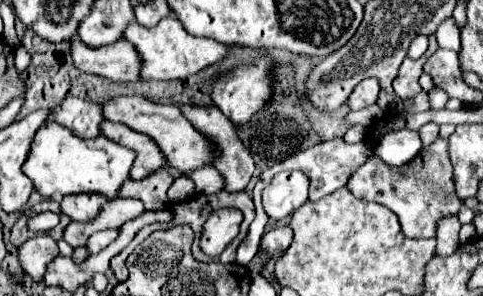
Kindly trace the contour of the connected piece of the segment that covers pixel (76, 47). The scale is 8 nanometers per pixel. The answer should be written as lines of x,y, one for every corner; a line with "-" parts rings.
73,38
71,56
77,70
109,78
113,82
135,82
139,80
139,56
131,44
117,40
115,44
91,48
81,40

